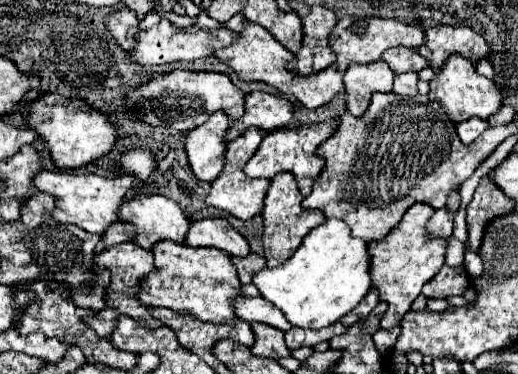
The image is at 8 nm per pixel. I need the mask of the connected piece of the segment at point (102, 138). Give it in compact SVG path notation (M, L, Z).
M44 94L28 106L28 112L24 116L28 124L40 134L40 138L46 140L58 168L80 168L88 162L108 156L120 140L120 134L116 130L116 124L110 120L110 114L94 108L86 100Z

